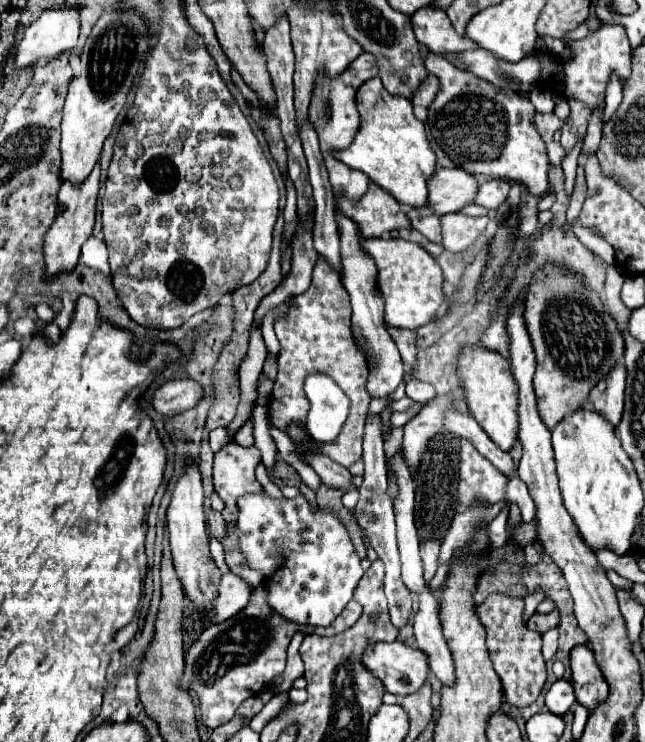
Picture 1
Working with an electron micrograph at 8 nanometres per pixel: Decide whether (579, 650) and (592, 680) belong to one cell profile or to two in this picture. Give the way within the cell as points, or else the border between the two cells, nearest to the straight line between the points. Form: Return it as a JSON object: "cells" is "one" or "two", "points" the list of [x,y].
{"cells":"one","points":[[587,665]]}

